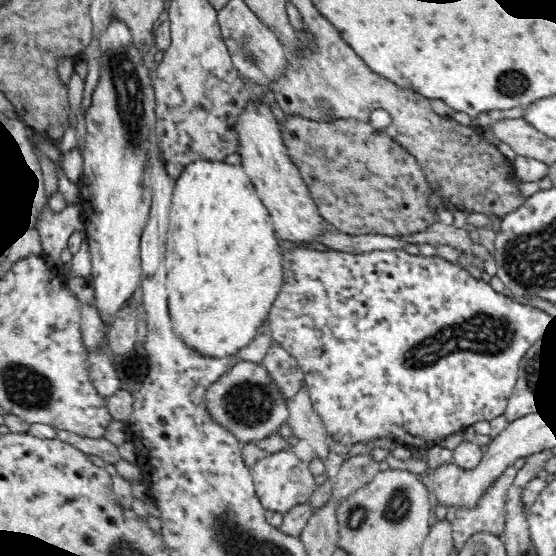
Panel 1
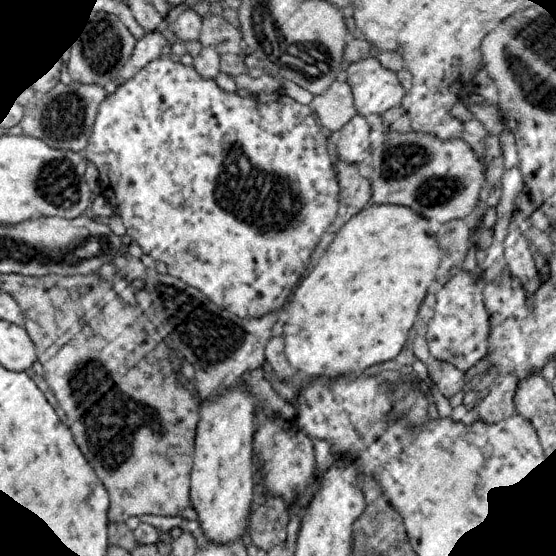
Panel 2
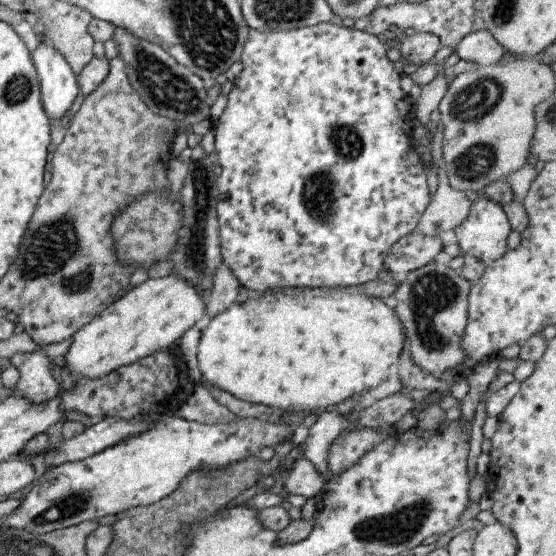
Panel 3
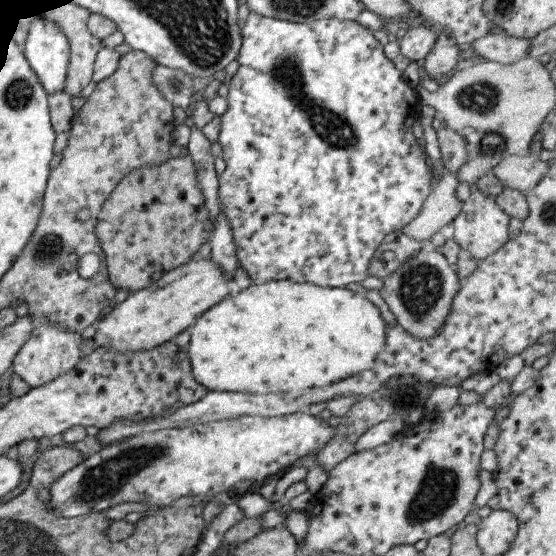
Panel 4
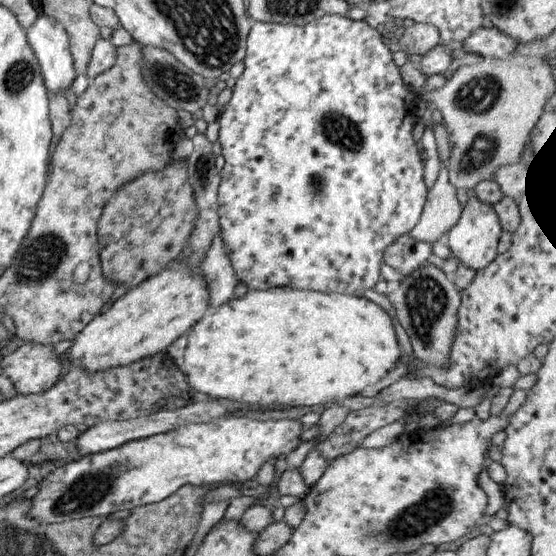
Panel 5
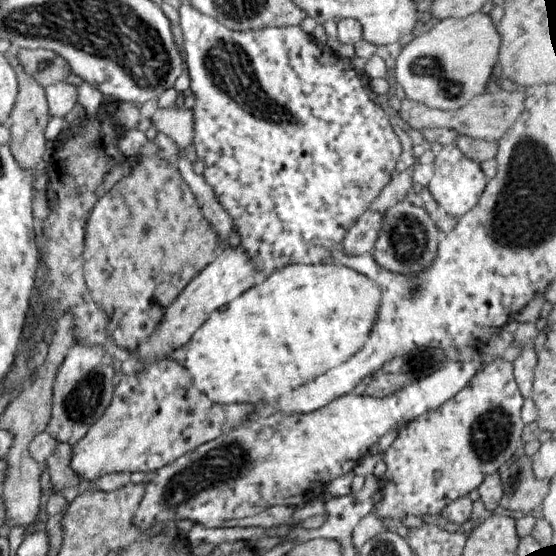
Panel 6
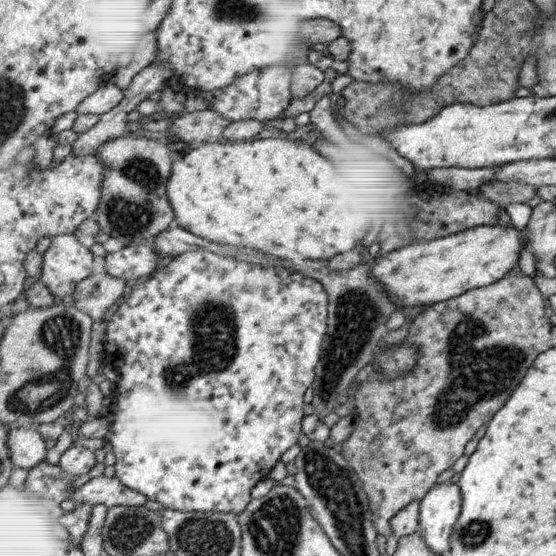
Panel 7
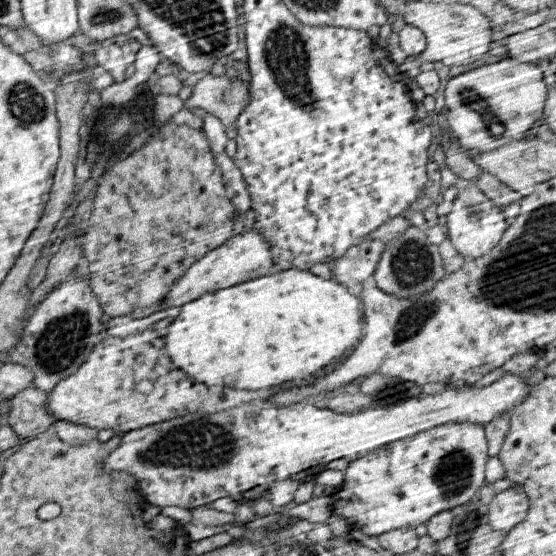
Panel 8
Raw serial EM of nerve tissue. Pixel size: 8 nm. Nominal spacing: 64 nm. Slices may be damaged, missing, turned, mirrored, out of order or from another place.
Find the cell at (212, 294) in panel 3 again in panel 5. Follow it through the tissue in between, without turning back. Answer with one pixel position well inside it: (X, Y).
(216, 268)

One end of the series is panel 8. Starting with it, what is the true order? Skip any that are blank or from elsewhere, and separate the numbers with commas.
8, 6, 1, 4, 5, 3, 7, 2

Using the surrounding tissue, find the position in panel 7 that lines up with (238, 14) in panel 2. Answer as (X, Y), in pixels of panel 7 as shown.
(50, 416)

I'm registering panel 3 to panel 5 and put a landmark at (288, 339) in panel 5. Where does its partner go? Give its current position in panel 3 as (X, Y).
(286, 334)

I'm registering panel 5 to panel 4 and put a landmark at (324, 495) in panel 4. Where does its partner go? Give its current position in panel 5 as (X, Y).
(314, 495)

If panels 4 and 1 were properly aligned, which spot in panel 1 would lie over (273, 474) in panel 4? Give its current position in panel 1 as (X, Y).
(94, 227)

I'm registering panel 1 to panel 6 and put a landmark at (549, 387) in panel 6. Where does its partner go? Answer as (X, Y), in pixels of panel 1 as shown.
(54, 455)

